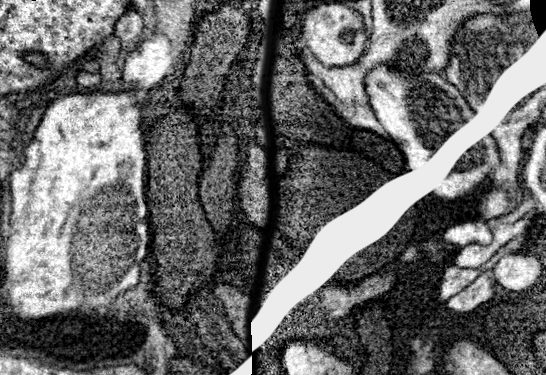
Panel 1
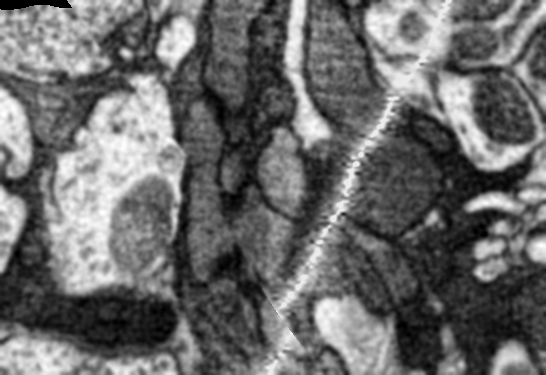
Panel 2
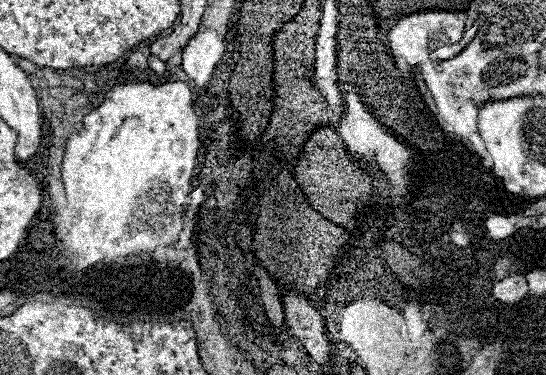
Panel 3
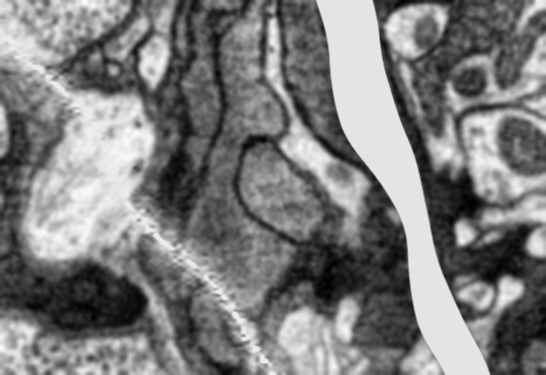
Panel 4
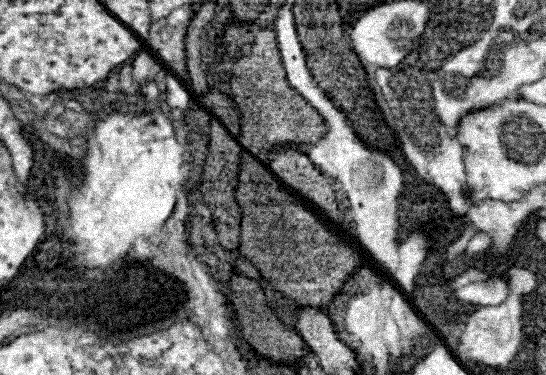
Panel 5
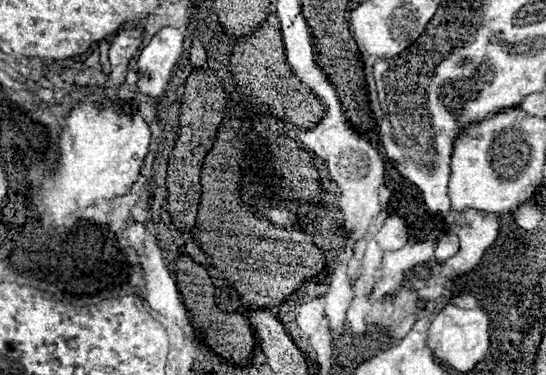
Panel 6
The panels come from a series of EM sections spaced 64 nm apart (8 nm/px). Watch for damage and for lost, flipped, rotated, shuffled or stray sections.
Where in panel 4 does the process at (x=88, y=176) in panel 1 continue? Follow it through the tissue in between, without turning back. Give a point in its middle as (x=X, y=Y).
(x=97, y=180)

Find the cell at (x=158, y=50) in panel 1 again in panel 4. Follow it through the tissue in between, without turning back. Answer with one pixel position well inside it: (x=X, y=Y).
(x=153, y=58)

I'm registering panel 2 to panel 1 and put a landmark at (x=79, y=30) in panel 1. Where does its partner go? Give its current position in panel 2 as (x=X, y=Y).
(x=114, y=0)

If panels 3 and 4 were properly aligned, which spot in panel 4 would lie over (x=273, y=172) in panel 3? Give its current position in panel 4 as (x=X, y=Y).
(x=212, y=180)

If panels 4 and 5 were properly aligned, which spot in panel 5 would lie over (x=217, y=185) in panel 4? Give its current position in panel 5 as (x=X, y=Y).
(x=260, y=184)

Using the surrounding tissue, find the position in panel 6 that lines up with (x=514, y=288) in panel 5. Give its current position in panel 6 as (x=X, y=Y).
(x=481, y=296)

